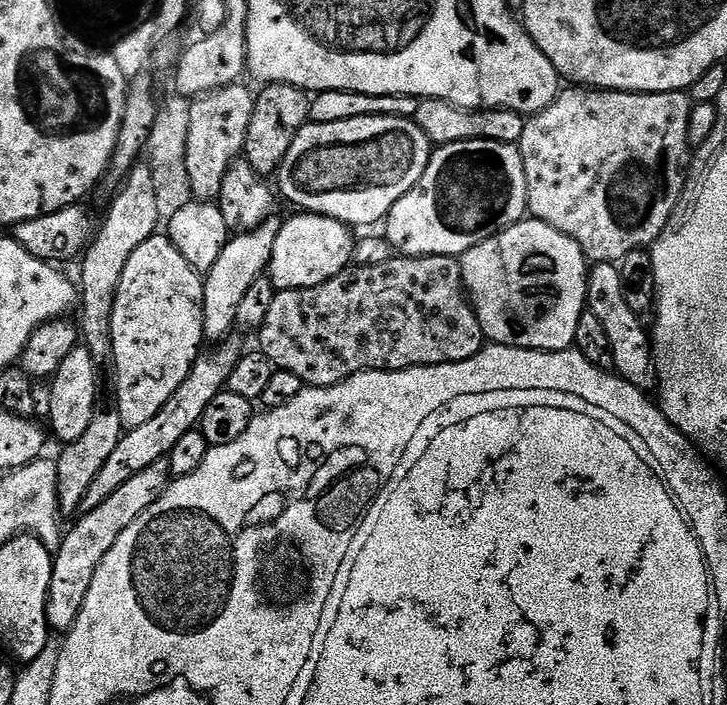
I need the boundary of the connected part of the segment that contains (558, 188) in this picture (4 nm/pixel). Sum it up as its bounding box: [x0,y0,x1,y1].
[519,86,694,264]

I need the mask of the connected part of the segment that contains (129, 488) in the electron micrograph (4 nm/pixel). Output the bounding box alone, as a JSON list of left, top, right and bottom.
[48,459,170,630]

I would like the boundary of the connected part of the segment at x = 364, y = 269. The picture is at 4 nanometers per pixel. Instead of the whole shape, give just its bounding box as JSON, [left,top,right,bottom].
[258,255,486,388]

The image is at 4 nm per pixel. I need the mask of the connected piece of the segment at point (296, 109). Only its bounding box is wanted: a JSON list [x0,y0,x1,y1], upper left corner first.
[242,84,310,178]

